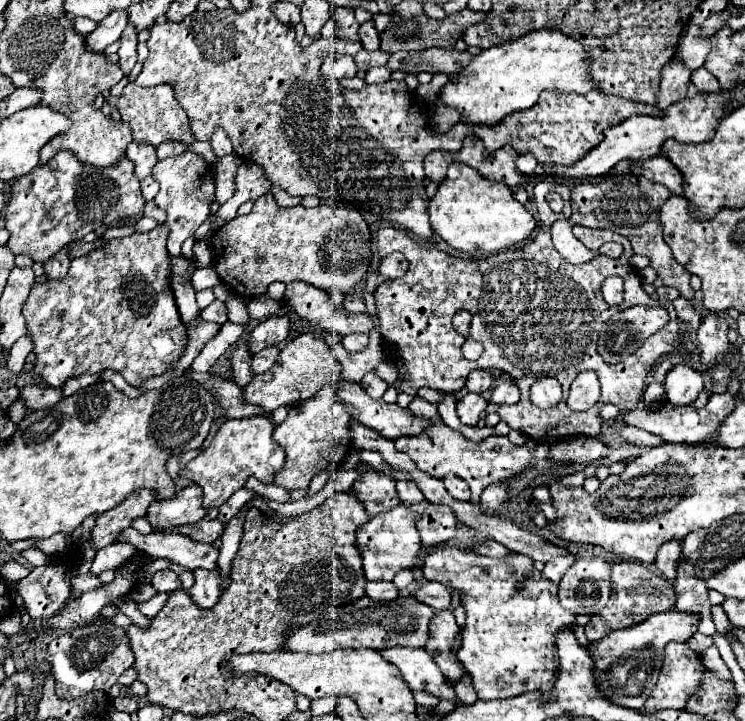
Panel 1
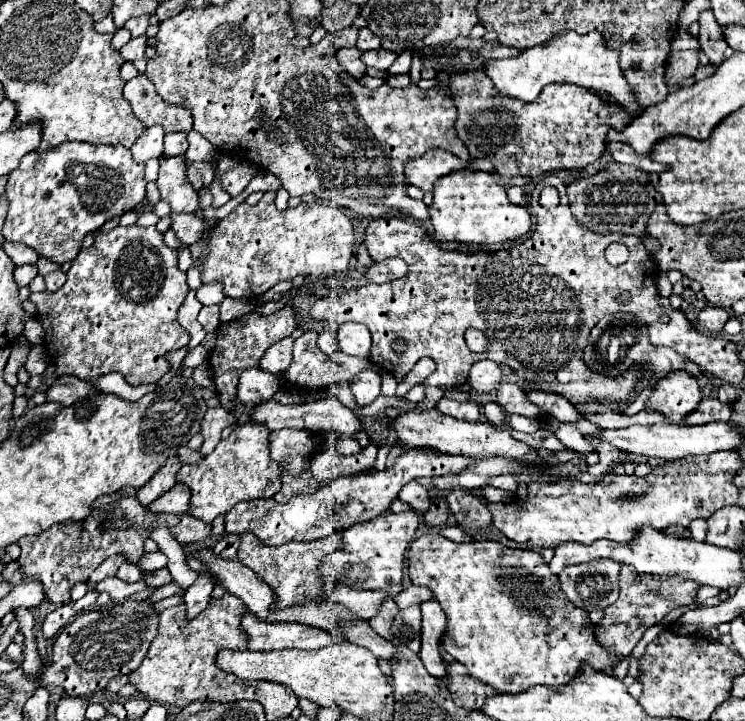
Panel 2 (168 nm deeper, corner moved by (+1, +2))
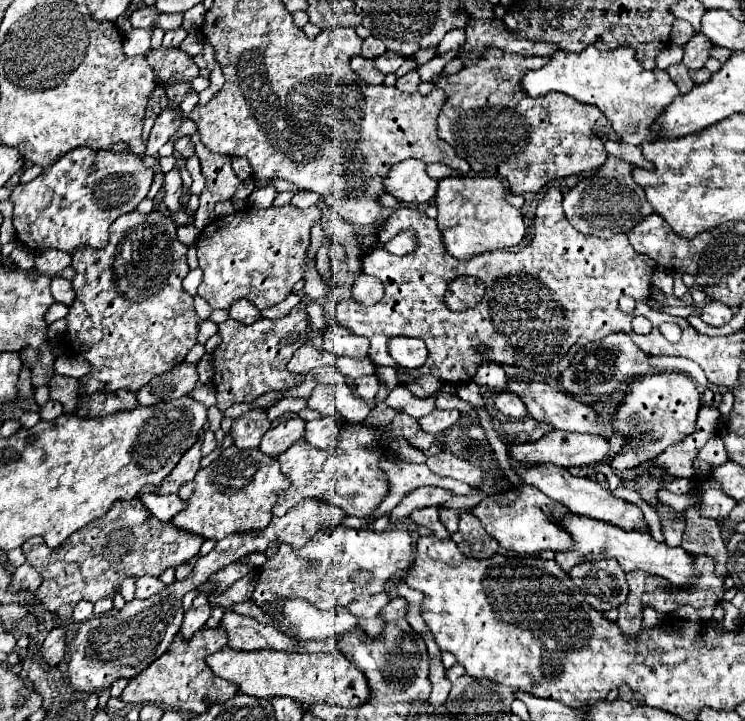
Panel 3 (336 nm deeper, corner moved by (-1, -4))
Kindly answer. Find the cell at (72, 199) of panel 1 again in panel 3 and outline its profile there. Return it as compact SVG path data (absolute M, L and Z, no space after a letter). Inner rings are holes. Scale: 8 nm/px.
M77 147L51 167L43 169L33 181L19 183L13 189L15 235L31 251L57 249L73 253L81 245L103 249L109 239L111 223L117 217L135 211L135 207L147 197L151 183L153 171L141 161L141 157Z

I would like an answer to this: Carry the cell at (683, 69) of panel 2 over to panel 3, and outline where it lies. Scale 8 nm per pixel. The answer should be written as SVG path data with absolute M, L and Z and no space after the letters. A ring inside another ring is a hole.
M701 33L699 35L693 35L689 39L689 43L685 45L685 55L683 55L683 63L689 67L689 69L701 69L705 65L705 61L709 59L707 51L711 49L711 41L707 37L703 37Z

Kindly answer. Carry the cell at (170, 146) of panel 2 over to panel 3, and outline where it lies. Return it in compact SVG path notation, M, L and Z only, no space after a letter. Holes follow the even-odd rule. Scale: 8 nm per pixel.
M181 137L181 139L175 141L175 151L179 151L187 159L187 157L191 157L195 153L195 147L193 147L189 137Z

